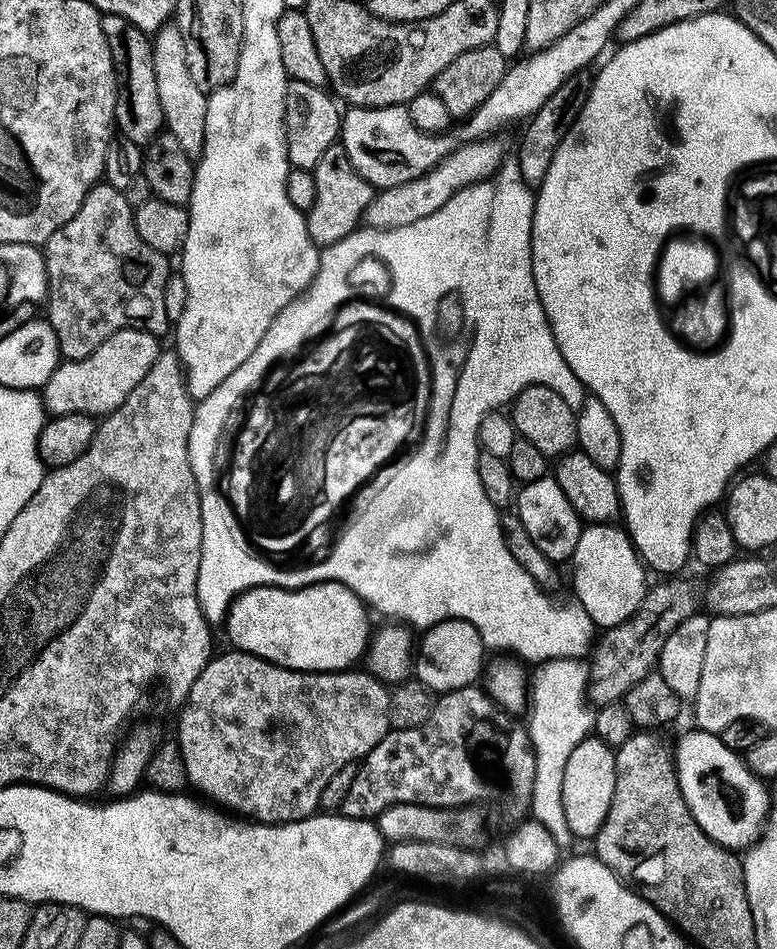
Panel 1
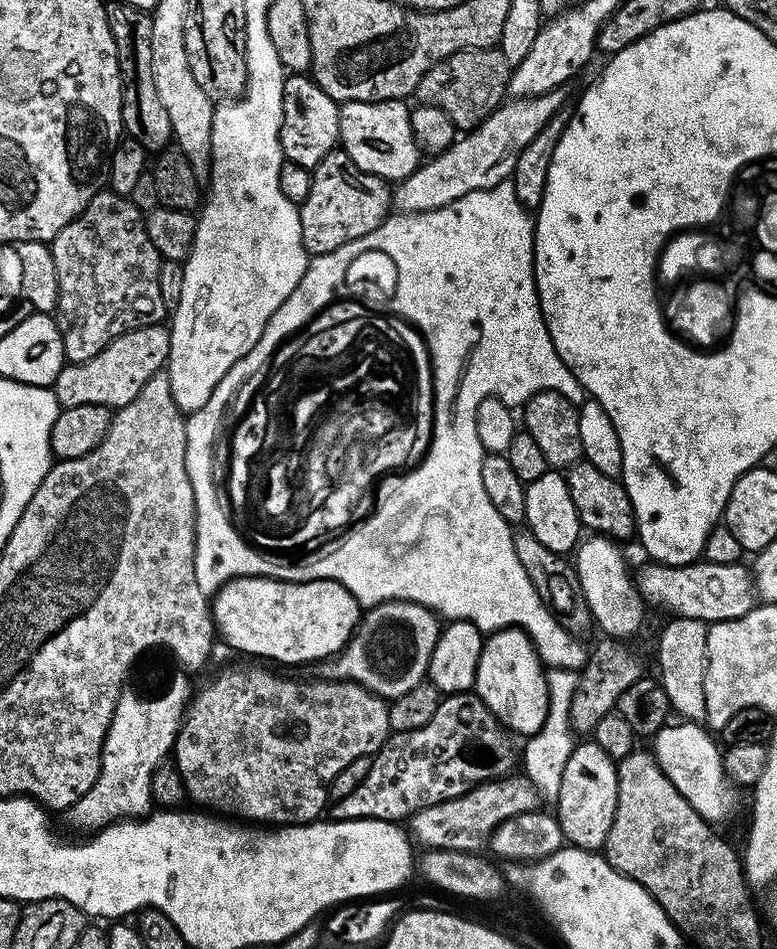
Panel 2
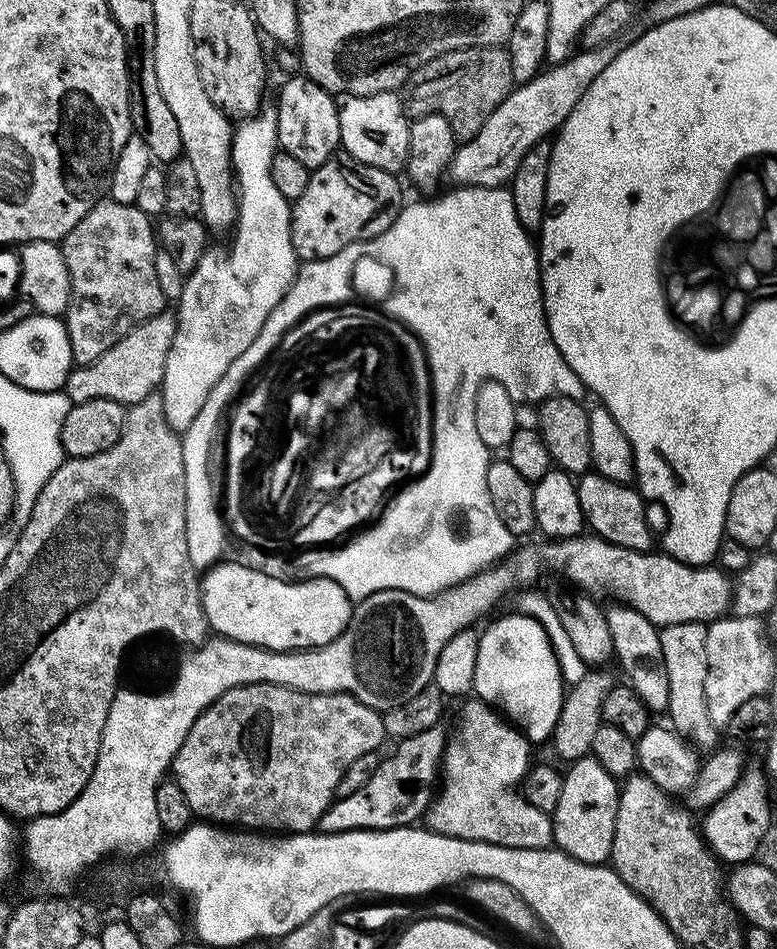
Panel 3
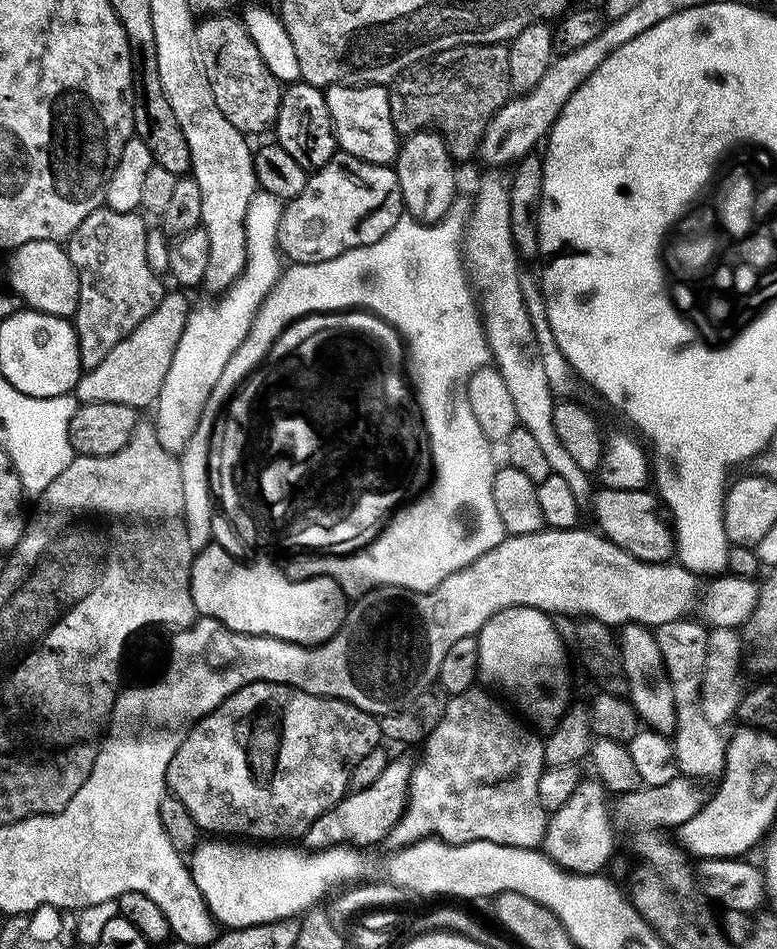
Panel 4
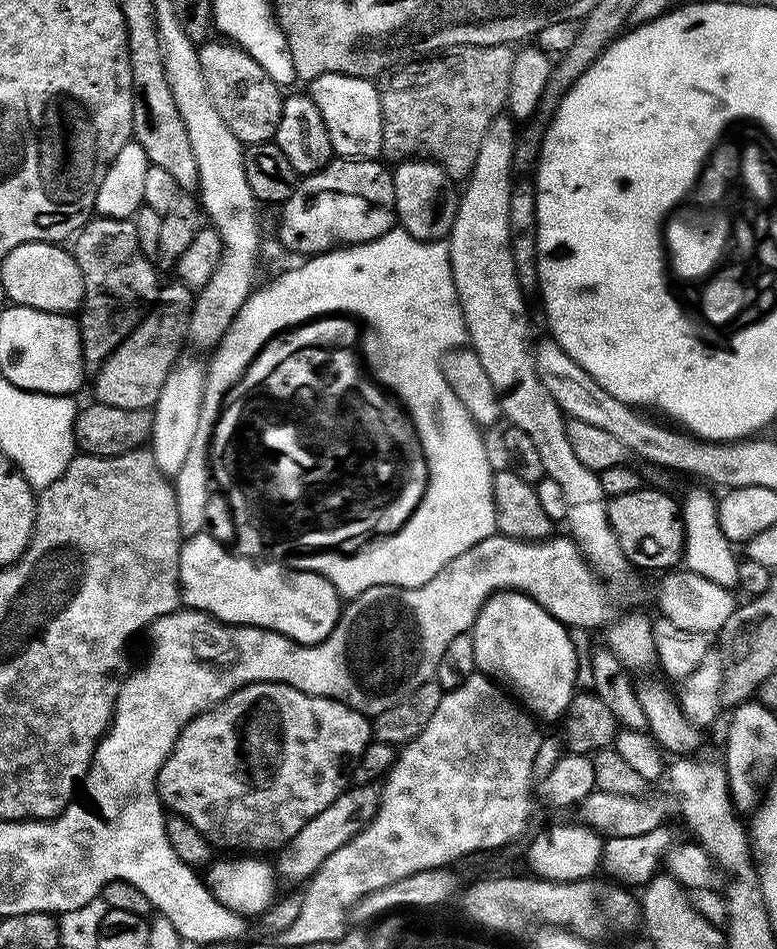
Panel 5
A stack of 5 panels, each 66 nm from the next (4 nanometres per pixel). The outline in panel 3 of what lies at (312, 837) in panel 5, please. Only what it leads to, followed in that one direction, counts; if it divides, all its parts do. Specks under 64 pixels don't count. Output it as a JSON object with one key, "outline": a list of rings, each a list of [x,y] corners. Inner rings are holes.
{"outline":[[[437,726],[430,730],[422,730],[422,734],[414,734],[399,741],[395,745],[396,752],[381,759],[374,774],[370,774],[370,782],[366,782],[366,786],[354,790],[354,794],[333,800],[331,806],[322,814],[319,831],[330,834],[350,830],[377,832],[415,825],[425,815],[434,799],[432,783],[436,778],[438,780],[446,743],[446,732],[442,729],[443,727]]]}

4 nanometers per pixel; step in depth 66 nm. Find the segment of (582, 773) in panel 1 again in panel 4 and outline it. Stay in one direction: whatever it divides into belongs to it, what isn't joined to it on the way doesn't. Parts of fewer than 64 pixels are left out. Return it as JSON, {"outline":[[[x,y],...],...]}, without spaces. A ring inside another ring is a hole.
{"outline":[[[584,778],[570,802],[551,813],[542,851],[567,872],[576,872],[579,876],[594,876],[603,873],[604,867],[612,860],[612,851],[616,848],[616,836],[612,833],[612,828],[614,829],[614,821],[610,815],[610,800],[604,785],[595,778]]]}

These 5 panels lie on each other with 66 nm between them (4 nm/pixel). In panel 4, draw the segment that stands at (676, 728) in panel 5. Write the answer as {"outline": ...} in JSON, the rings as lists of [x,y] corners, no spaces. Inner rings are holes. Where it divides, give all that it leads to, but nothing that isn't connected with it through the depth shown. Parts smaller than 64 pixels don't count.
{"outline":[[[625,624],[619,631],[618,643],[623,659],[627,699],[641,721],[656,731],[641,730],[634,734],[632,740],[627,741],[630,758],[638,769],[641,785],[669,784],[678,775],[674,744],[669,739],[675,733],[678,713],[674,702],[674,686],[670,686],[666,662],[662,658],[662,650],[658,650],[656,633],[642,624]]]}

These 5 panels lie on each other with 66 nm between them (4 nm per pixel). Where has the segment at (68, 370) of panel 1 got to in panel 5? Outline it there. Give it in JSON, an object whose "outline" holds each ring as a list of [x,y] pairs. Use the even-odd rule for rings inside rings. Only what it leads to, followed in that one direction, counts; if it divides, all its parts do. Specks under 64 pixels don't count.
{"outline":[[[161,287],[158,299],[134,331],[95,369],[95,403],[118,406],[122,410],[151,409],[166,386],[166,378],[181,359],[184,340],[189,339],[188,323],[192,317],[194,292],[191,288]]]}

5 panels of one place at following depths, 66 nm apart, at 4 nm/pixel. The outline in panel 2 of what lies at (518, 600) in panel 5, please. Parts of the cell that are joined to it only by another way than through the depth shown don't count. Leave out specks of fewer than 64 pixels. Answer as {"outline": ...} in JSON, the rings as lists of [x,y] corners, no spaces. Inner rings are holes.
{"outline":[[[503,628],[501,632],[493,632],[485,639],[482,646],[482,658],[478,658],[478,674],[474,692],[492,711],[493,717],[503,722],[508,731],[517,737],[529,738],[542,730],[548,708],[546,668],[540,655],[536,653],[536,647],[532,645],[531,638],[521,628]]]}

